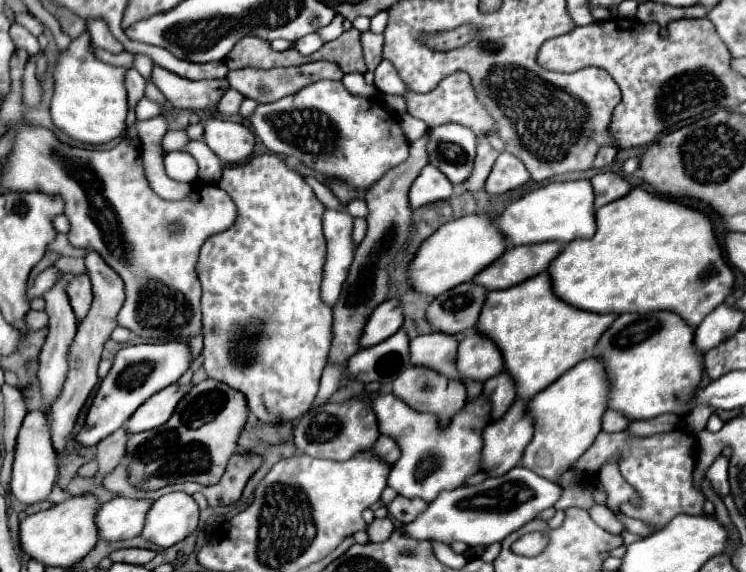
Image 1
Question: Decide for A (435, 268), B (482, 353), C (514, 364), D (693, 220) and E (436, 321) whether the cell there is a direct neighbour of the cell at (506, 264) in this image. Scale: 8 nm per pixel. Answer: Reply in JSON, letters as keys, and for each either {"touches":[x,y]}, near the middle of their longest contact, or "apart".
{"A":{"touches":[489,264]},"B":"apart","C":{"touches":[517,283]},"D":{"touches":[553,258]},"E":{"touches":[480,285]}}

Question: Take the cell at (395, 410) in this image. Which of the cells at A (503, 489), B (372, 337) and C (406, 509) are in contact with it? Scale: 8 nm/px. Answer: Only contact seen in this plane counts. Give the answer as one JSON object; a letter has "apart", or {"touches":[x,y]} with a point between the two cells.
{"A":{"touches":[446,490]},"B":"apart","C":{"touches":[414,498]}}

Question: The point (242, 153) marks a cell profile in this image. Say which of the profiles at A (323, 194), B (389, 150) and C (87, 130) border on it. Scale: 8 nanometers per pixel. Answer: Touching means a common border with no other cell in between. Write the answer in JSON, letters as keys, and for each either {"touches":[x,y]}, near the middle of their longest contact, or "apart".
{"A":"apart","B":{"touches":[254,134]},"C":"apart"}

